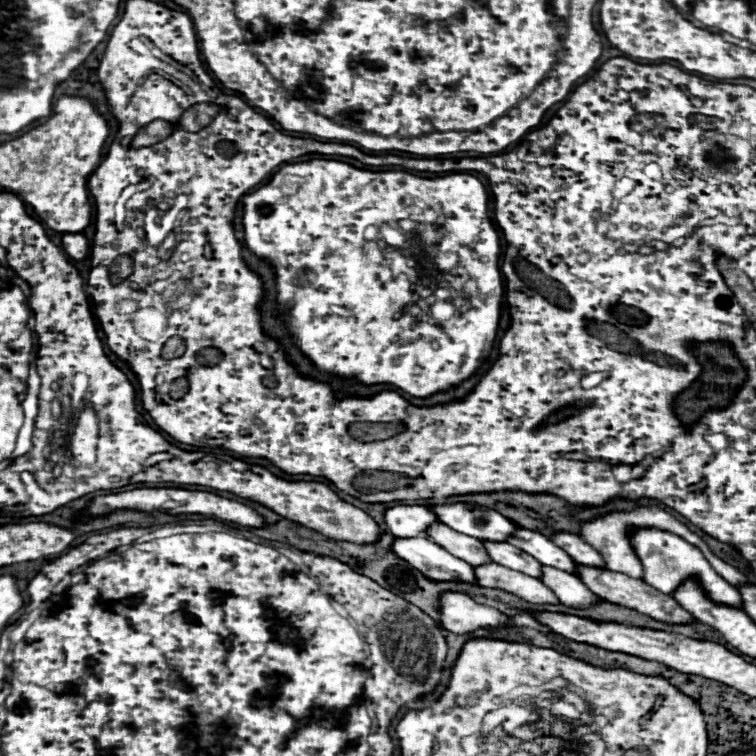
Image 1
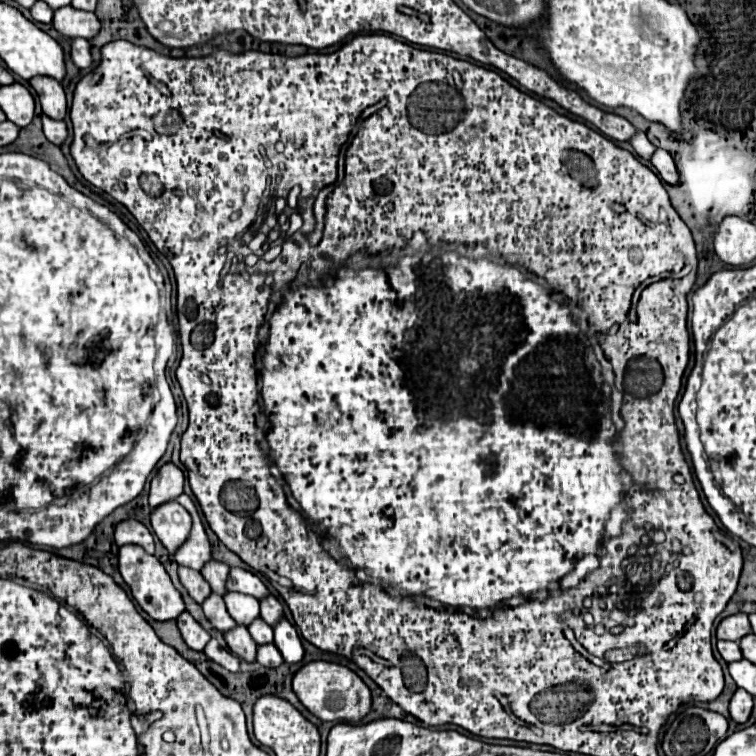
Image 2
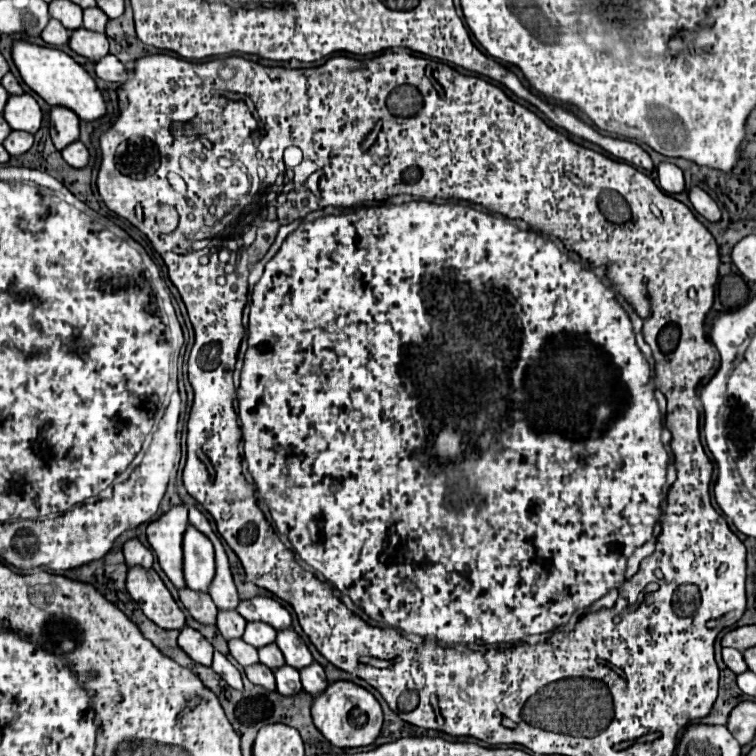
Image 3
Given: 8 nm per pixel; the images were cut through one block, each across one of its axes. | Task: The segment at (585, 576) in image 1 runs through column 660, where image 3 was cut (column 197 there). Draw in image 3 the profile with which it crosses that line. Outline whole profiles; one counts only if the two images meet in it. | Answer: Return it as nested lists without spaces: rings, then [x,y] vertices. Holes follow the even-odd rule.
[[[188,588],[178,590],[178,592],[180,592],[180,602],[188,608],[188,612],[194,616],[194,620],[198,620],[204,626],[214,626],[216,624],[218,608],[210,600],[210,594],[194,592],[194,590],[188,590]]]

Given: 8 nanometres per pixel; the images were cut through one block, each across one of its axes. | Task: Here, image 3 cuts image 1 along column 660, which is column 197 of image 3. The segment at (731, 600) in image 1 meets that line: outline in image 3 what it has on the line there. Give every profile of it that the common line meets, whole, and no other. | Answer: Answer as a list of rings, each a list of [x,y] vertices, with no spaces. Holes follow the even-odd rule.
[[[196,528],[184,532],[184,578],[186,586],[196,592],[208,592],[216,574],[212,542]]]

